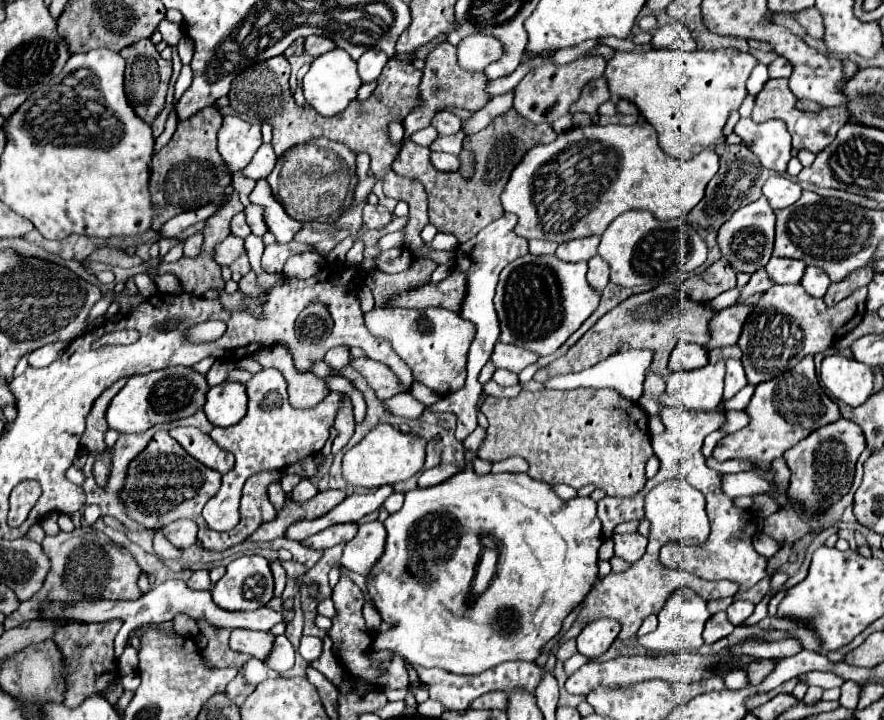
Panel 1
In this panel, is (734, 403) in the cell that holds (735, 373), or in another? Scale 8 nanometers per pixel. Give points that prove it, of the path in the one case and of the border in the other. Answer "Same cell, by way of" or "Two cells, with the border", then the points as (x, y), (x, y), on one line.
Two cells, with the border (725, 400), (730, 400), (731, 398), (733, 398), (733, 396), (735, 396), (735, 394), (738, 394), (745, 386), (747, 386), (748, 383)

